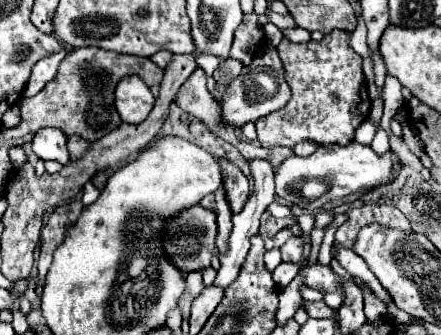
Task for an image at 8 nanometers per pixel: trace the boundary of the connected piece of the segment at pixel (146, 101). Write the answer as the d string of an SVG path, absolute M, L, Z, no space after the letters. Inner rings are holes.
M128 75L116 87L116 109L124 123L142 123L154 107L150 87L138 77Z

